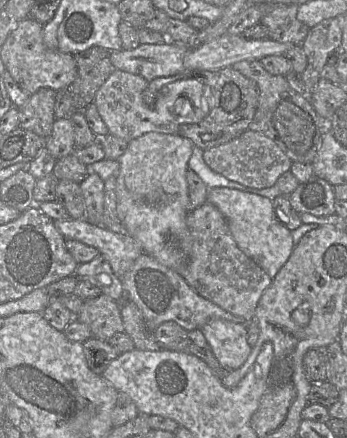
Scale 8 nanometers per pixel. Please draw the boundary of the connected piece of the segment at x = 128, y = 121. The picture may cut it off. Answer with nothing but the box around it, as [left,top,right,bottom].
[94,69,211,142]

